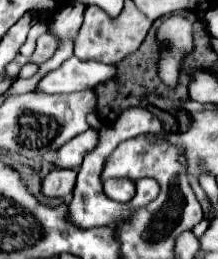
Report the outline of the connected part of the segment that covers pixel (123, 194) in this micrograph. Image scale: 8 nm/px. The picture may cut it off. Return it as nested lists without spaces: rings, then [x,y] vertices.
[[[111,178],[103,182],[103,192],[115,202],[129,202],[135,196],[135,182],[127,178]]]

